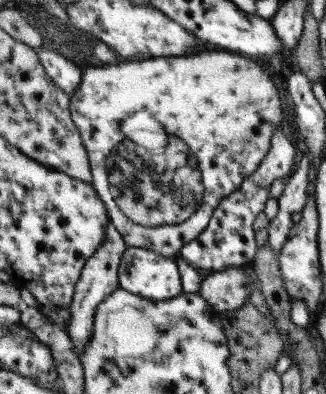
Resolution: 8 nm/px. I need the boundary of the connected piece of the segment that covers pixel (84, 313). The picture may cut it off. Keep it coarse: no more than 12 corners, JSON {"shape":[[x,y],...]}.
{"shape":[[109,222],[81,268],[64,328],[77,356],[94,328],[95,308],[118,287],[126,246]]}

